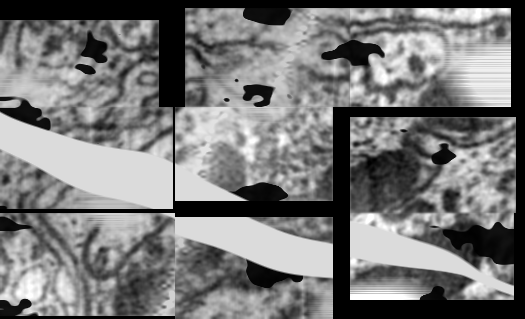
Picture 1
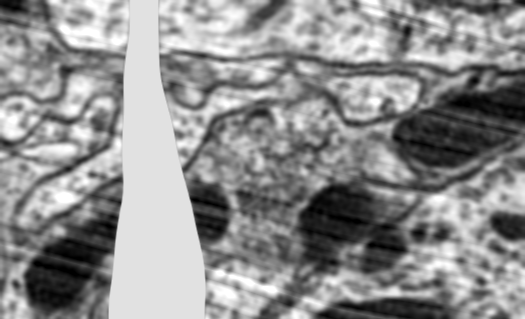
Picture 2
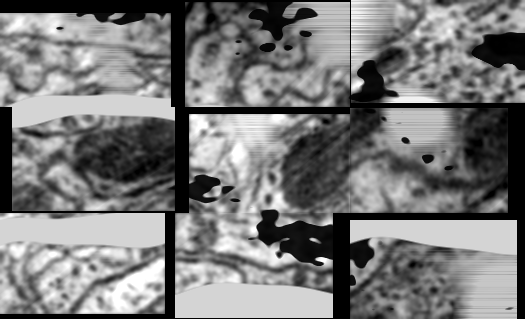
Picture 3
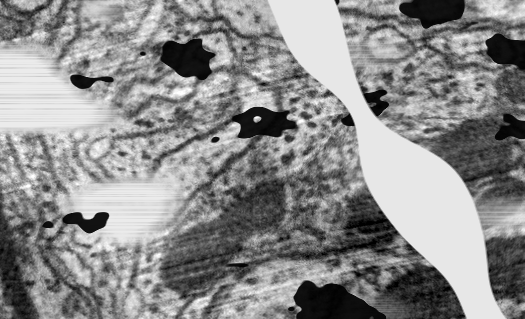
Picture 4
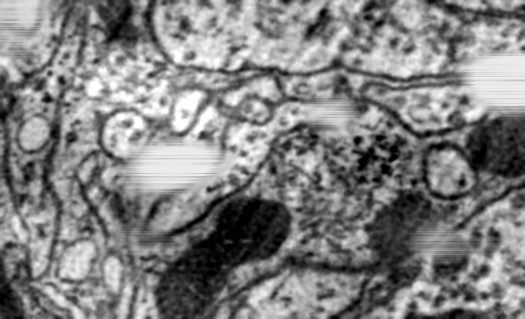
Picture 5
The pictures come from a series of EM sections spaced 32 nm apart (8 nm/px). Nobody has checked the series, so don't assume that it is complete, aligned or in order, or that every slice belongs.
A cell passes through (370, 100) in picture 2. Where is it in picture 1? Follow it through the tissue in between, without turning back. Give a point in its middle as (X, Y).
(404, 56)

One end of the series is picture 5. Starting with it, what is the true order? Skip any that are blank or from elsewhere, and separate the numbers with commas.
5, 2, 3, 1, 4

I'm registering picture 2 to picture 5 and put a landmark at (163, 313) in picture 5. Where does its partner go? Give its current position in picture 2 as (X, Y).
(33, 298)

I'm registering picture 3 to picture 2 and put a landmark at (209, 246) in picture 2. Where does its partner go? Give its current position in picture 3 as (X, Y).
(356, 138)

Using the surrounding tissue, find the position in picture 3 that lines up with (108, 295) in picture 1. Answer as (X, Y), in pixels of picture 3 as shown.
(279, 160)

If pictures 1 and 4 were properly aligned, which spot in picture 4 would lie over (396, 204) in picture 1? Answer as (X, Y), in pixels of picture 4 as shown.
(490, 176)

